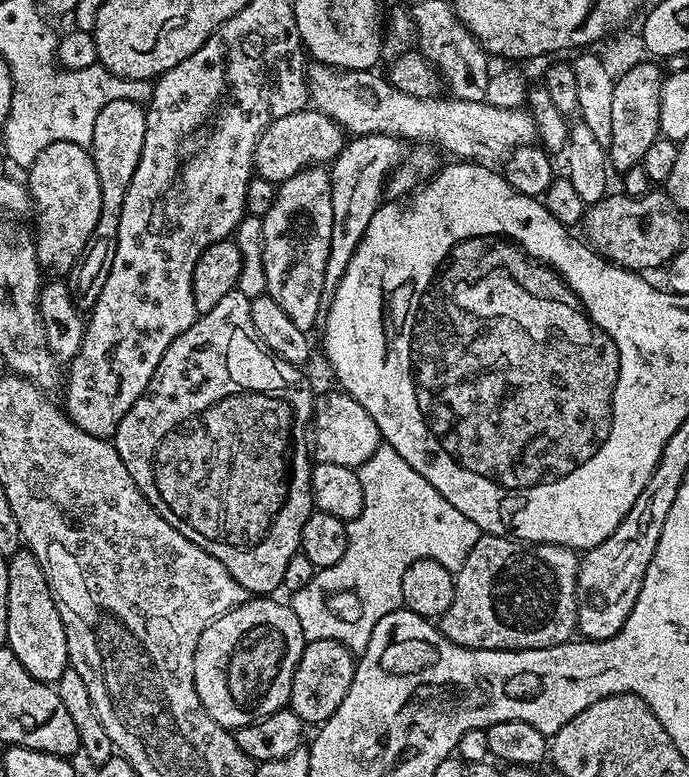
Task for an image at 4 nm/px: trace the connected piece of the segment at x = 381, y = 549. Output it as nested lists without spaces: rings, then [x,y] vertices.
[[[380,443],[378,450],[366,458],[366,462],[358,470],[362,482],[362,514],[358,518],[347,521],[348,545],[346,554],[334,566],[321,568],[316,576],[302,590],[291,593],[290,607],[298,618],[298,626],[302,626],[305,641],[337,640],[342,642],[354,654],[362,653],[370,642],[370,634],[374,634],[374,626],[386,618],[386,614],[396,612],[402,607],[402,578],[406,570],[419,560],[433,560],[453,574],[470,558],[470,550],[474,550],[474,542],[482,534],[478,525],[470,522],[462,510],[454,510],[394,446]]]

